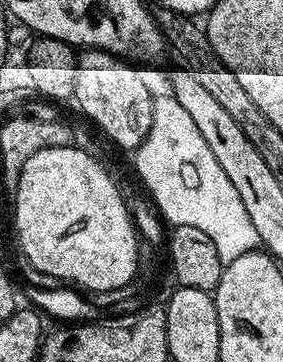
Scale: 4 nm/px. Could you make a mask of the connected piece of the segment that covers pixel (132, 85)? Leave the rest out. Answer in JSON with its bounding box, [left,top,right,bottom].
[73,49,153,151]

